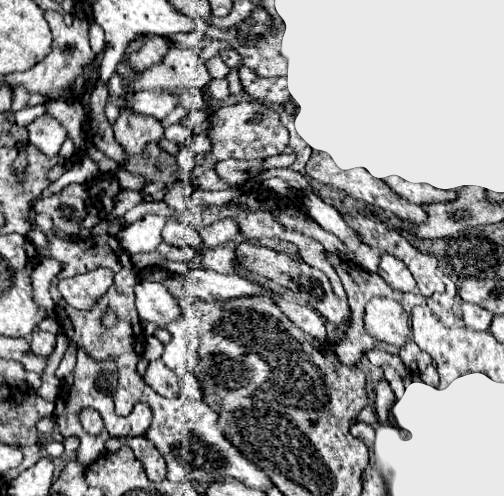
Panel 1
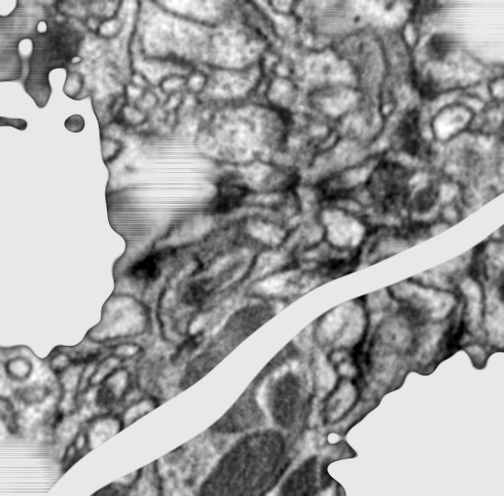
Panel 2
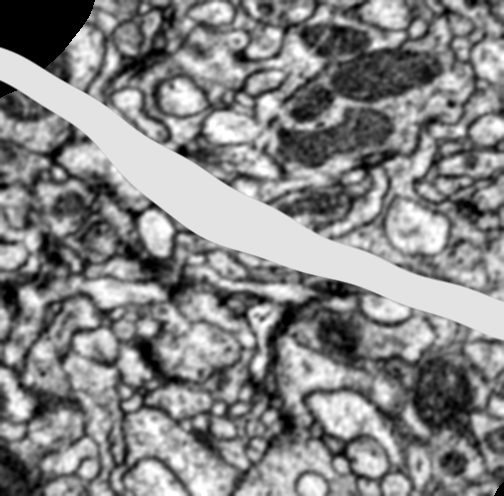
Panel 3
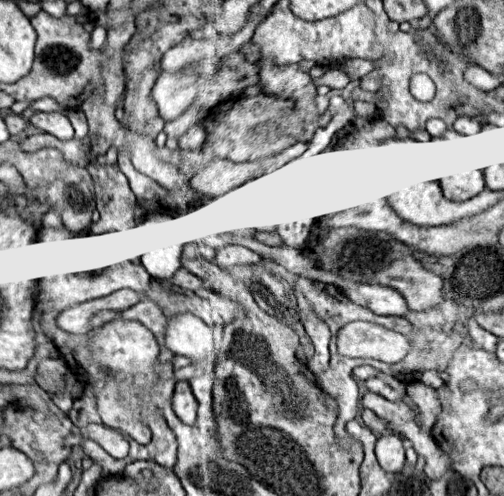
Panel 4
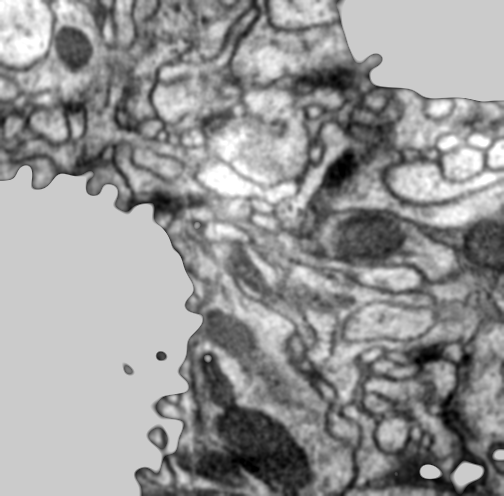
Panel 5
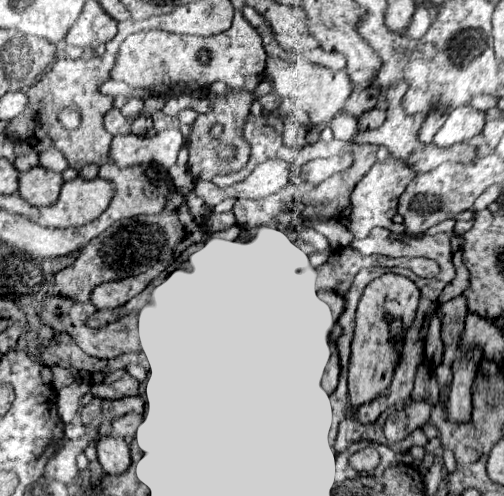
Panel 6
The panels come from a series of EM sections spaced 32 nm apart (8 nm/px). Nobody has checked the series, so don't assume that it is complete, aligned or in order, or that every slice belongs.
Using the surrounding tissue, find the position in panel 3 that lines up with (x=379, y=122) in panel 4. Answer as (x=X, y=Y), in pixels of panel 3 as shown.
(x=294, y=420)

